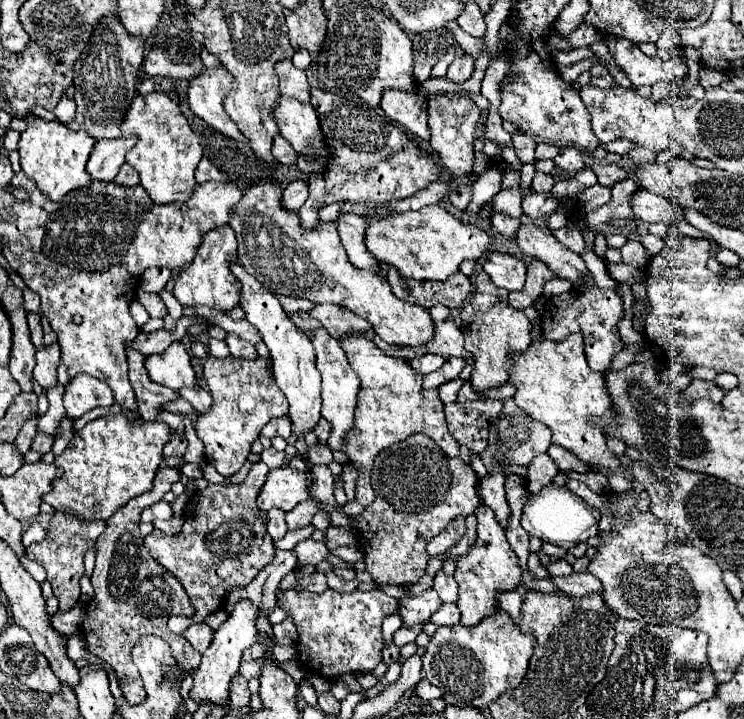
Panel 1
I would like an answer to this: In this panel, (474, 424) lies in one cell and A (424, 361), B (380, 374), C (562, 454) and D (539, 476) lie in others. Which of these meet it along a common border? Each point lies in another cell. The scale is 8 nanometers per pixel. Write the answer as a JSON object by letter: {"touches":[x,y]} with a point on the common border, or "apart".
{"A":"apart","B":{"touches":[448,429]},"C":"apart","D":"apart"}

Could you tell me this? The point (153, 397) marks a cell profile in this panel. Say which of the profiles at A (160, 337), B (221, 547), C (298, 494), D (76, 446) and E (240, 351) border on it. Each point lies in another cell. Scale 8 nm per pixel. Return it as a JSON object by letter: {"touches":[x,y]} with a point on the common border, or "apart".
{"A":{"touches":[137,350]},"B":"apart","C":"apart","D":{"touches":[147,419]},"E":"apart"}

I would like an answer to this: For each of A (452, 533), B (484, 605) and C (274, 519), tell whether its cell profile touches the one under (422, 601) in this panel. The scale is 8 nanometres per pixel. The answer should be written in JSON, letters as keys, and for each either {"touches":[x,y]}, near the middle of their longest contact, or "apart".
{"A":"apart","B":"apart","C":"apart"}

